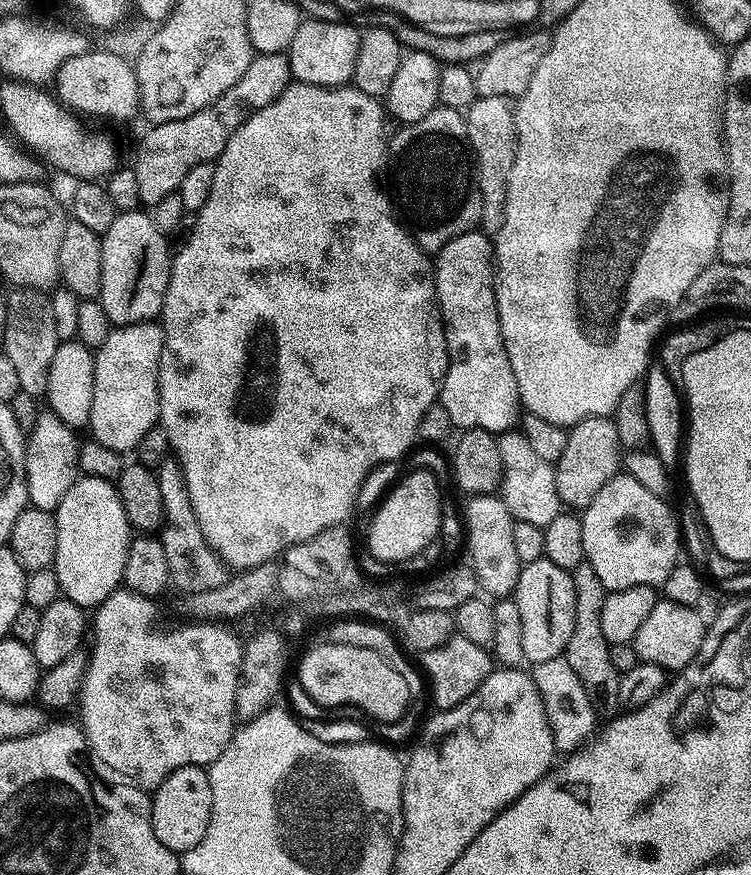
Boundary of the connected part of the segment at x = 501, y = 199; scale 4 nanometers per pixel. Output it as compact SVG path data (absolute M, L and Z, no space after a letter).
M477 96L472 105L466 109L468 121L468 142L471 155L474 157L474 175L476 185L480 187L484 209L480 219L483 231L488 234L495 234L502 230L504 221L504 203L506 202L506 190L510 170L514 166L516 157L516 110L513 101L506 96Z

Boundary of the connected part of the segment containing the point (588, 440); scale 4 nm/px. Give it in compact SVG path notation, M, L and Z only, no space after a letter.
M591 416L573 424L568 429L566 450L554 467L561 505L572 510L588 508L598 490L613 480L622 468L622 449L615 419L612 416Z

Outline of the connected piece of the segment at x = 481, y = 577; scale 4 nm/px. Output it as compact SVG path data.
M481 494L467 501L464 524L468 527L468 556L481 593L492 598L508 598L515 593L521 565L514 551L514 526L510 510L496 494Z

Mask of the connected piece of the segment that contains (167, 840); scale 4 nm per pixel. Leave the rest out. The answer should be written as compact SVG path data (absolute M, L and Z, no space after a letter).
M191 764L174 770L151 793L152 825L158 842L171 852L183 854L206 838L206 826L210 826L210 814L214 806L214 794L210 790L210 778L203 767Z

